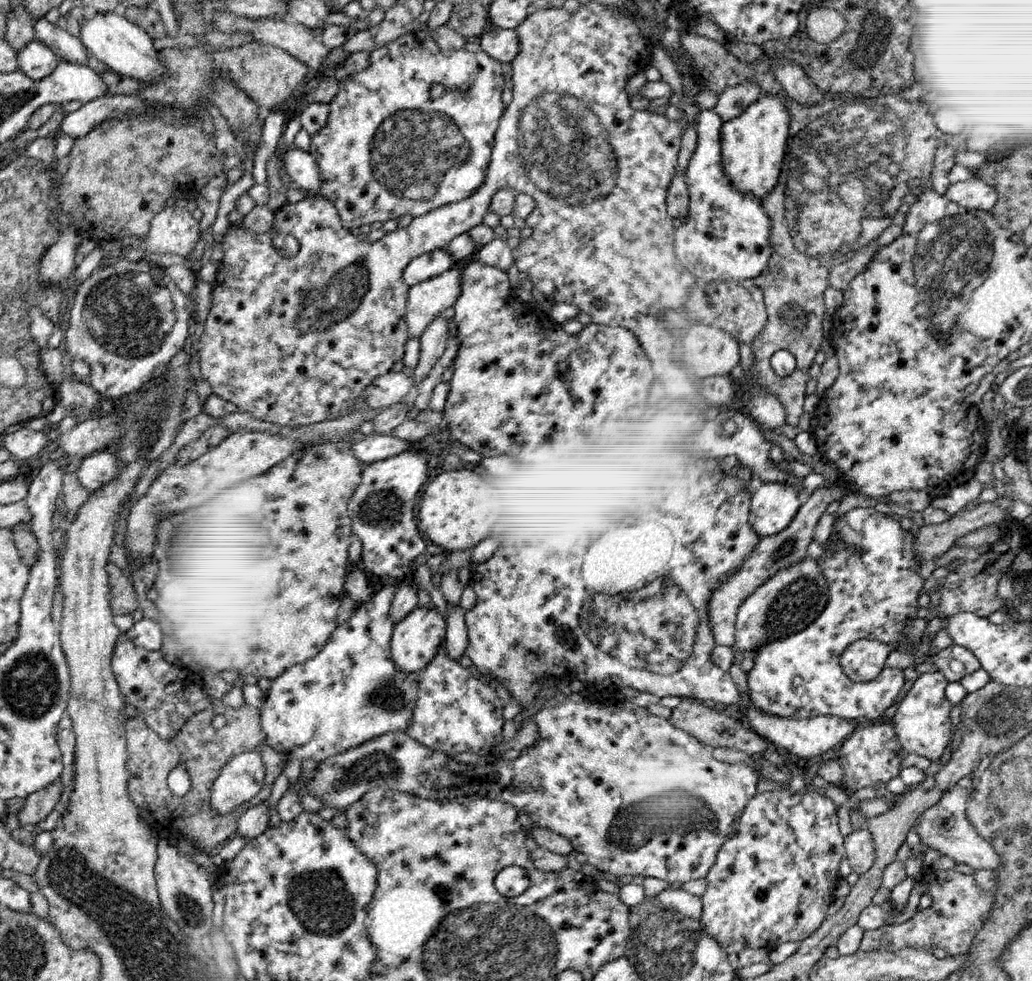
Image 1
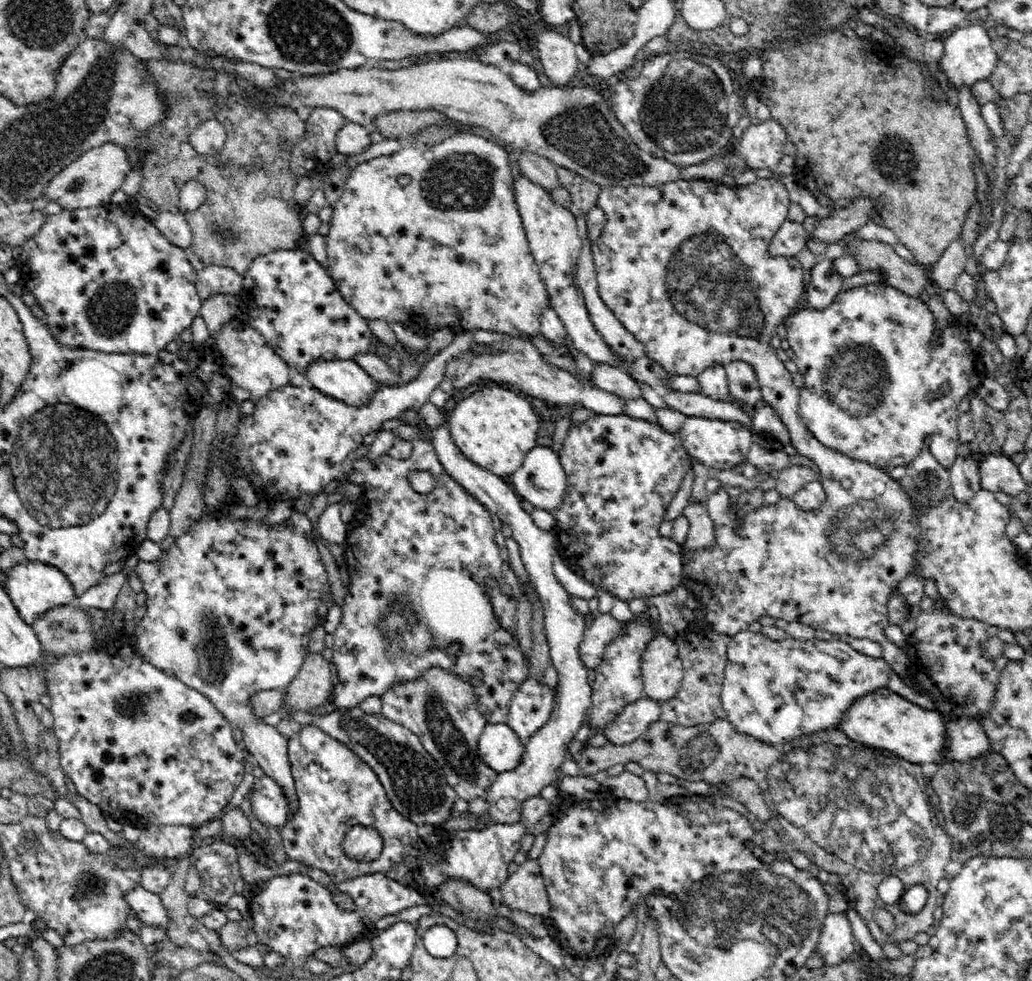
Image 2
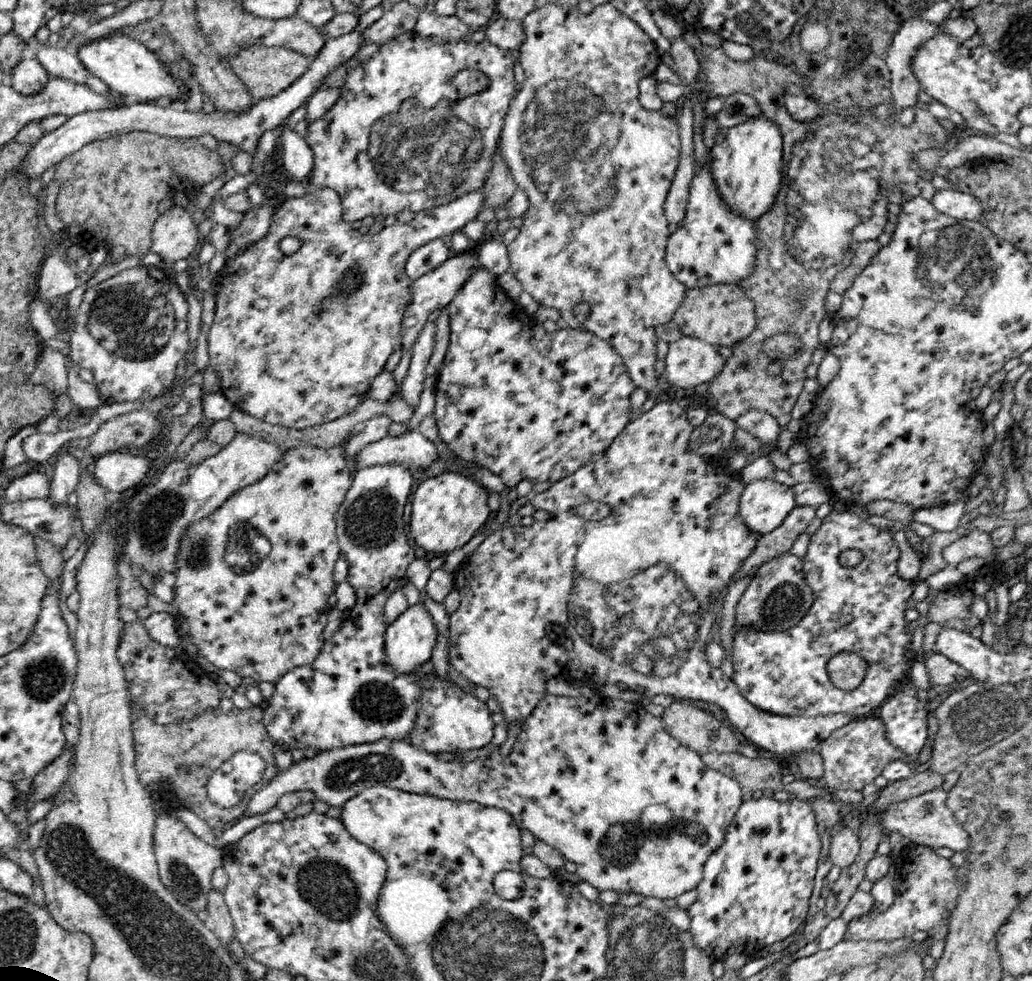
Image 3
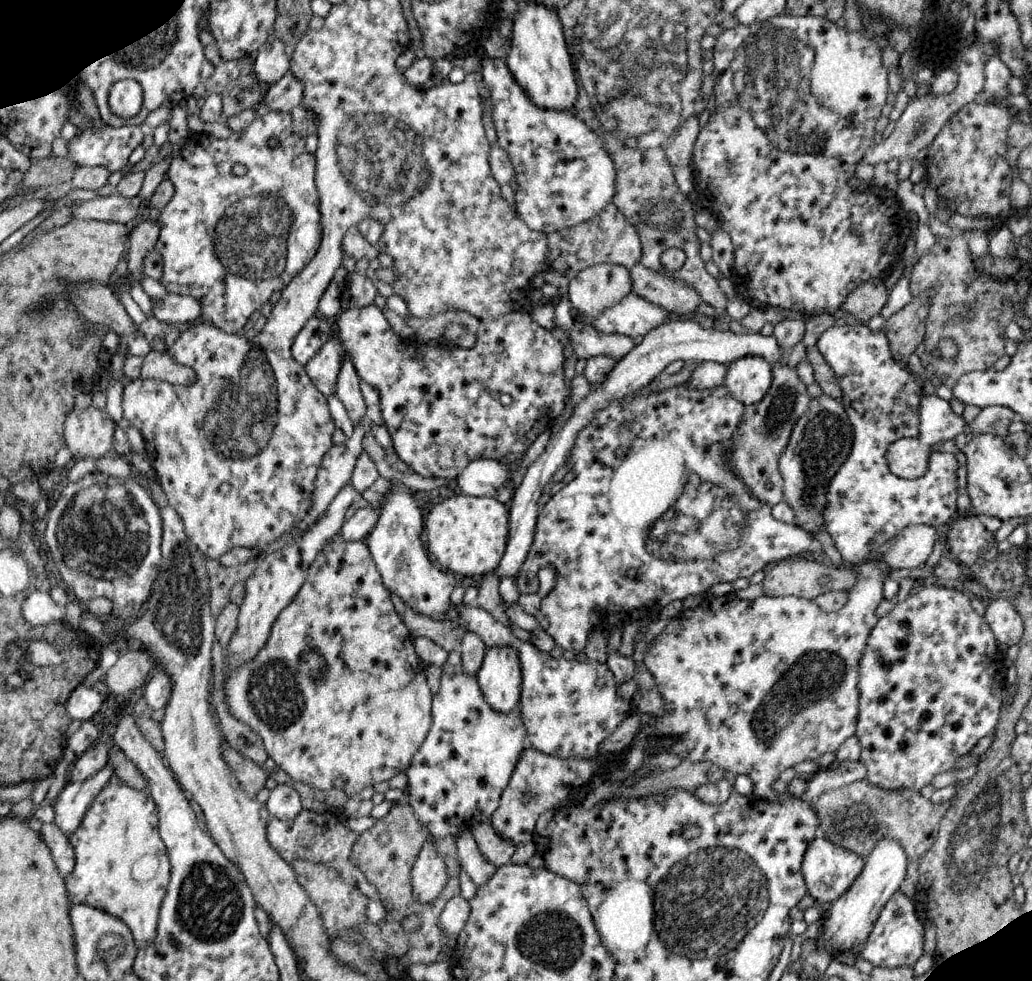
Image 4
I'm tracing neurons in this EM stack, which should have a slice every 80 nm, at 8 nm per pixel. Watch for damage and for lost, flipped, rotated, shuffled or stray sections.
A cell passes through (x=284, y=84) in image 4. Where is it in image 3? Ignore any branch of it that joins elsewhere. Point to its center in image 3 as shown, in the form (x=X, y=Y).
(x=508, y=34)

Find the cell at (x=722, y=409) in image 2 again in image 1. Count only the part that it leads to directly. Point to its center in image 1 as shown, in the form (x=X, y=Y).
(x=434, y=339)

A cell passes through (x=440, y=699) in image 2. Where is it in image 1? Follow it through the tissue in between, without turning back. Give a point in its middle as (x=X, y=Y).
(x=774, y=553)

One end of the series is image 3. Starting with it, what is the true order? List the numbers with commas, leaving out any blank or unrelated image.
3, 1, 4, 2

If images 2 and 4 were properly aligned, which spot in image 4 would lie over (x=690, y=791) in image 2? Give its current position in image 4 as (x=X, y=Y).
(x=701, y=202)

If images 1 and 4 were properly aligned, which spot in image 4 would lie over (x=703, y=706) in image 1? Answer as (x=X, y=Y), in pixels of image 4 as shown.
(x=793, y=567)

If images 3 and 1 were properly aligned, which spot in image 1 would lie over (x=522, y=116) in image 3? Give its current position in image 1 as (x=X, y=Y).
(x=512, y=124)

